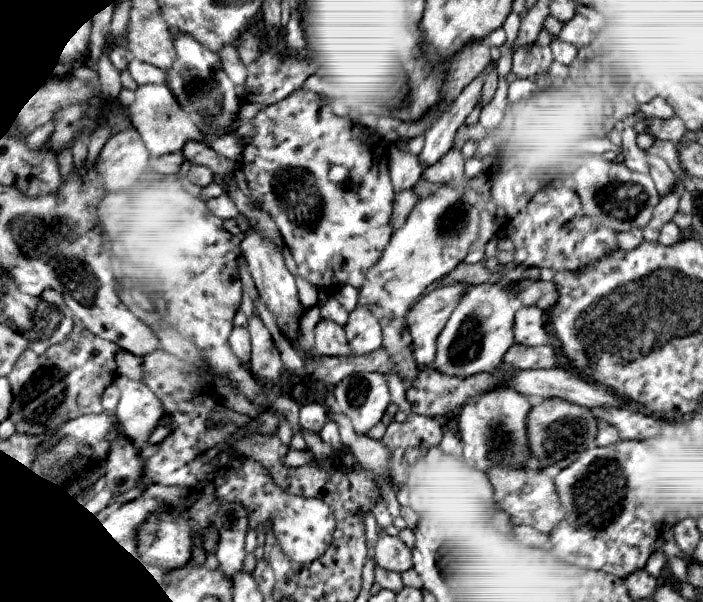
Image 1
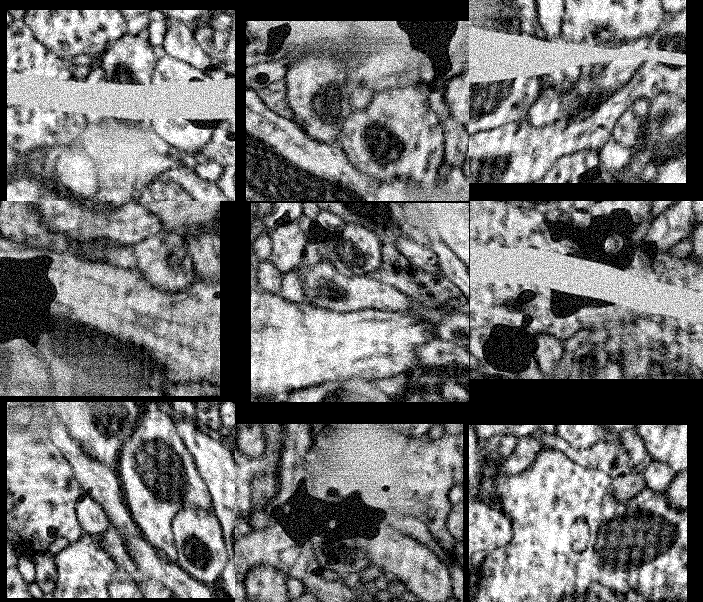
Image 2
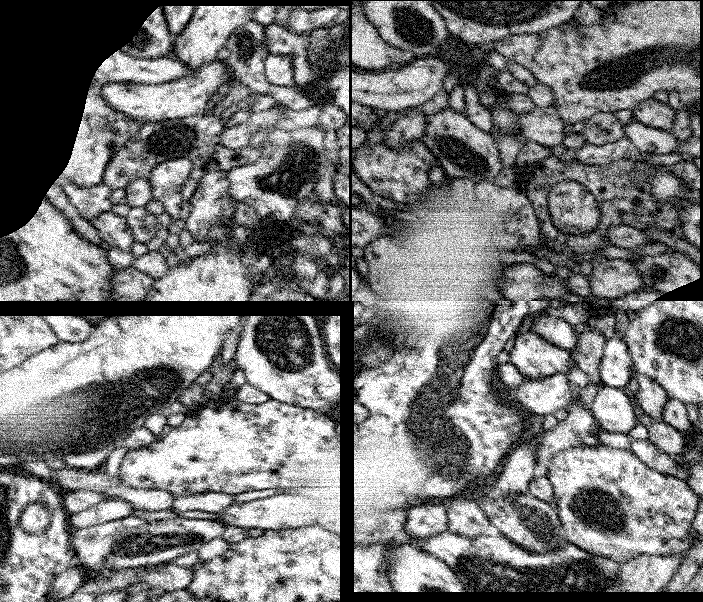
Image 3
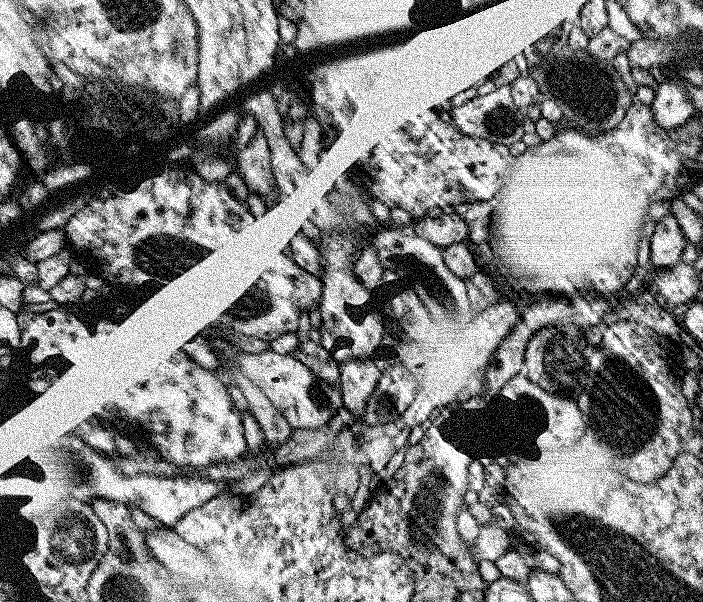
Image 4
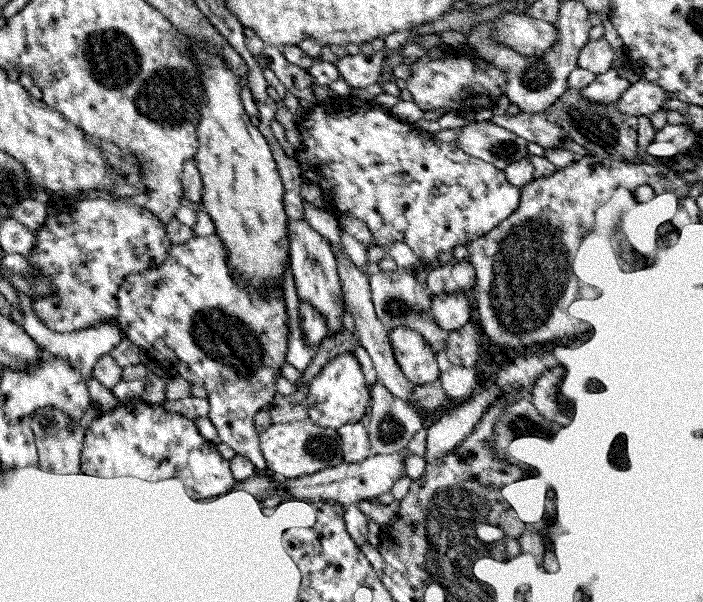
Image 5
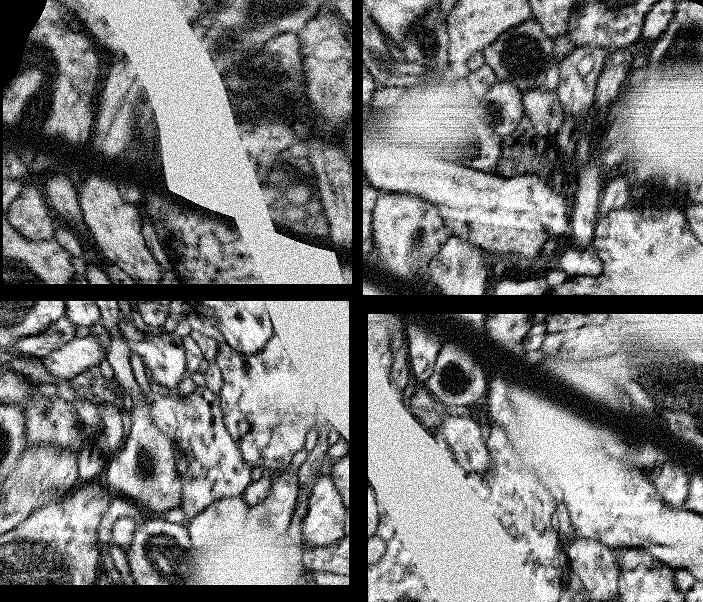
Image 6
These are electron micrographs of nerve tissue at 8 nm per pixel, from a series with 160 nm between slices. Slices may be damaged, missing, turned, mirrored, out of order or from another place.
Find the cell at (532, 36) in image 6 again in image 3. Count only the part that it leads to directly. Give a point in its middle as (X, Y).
(156, 143)

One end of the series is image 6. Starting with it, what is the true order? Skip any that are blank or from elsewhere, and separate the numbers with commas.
6, 2, 3, 1, 4, 5

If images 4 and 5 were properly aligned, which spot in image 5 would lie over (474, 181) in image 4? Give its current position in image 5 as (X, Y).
(470, 208)

